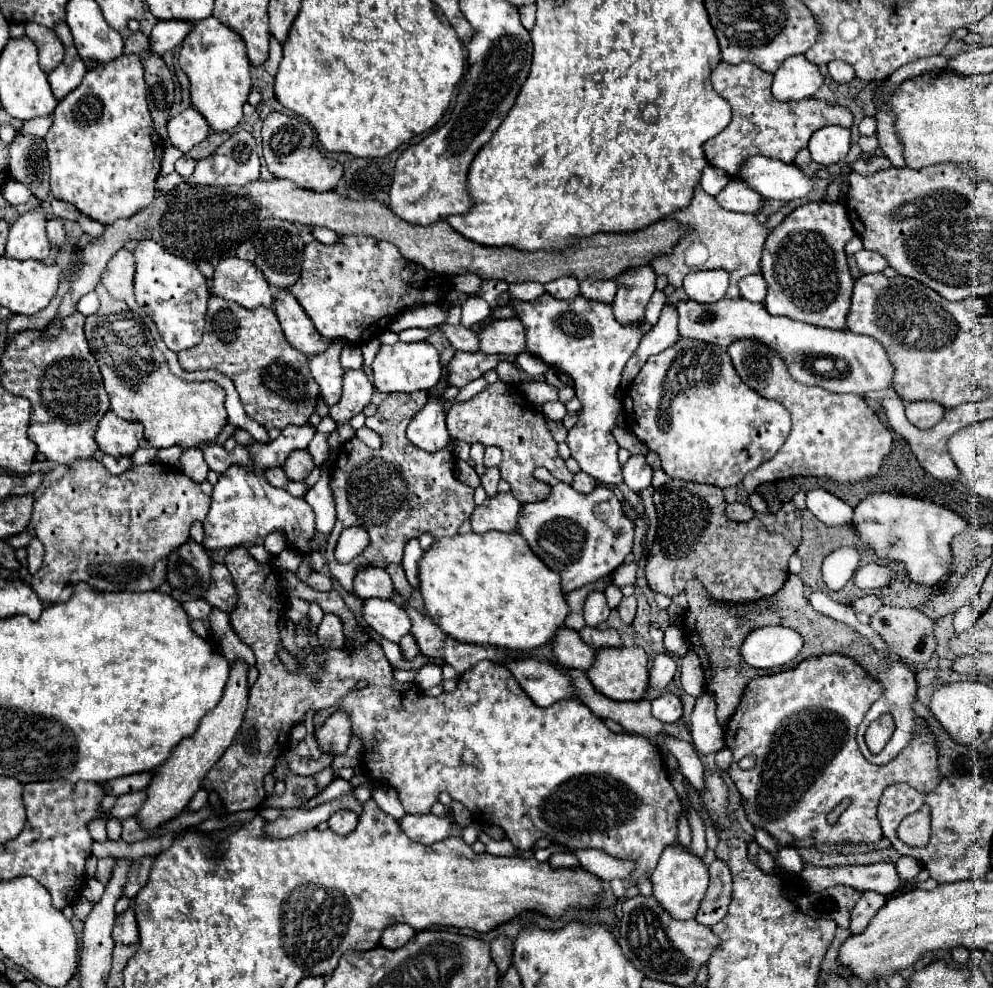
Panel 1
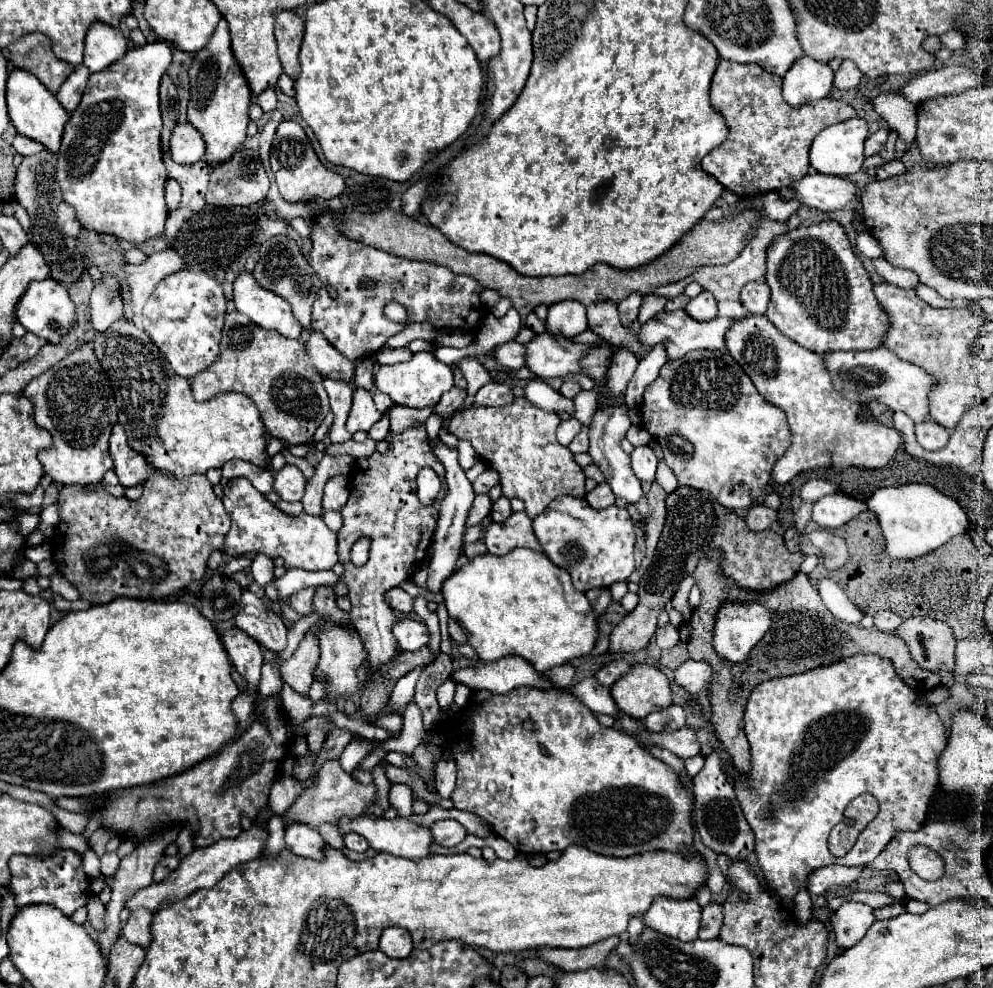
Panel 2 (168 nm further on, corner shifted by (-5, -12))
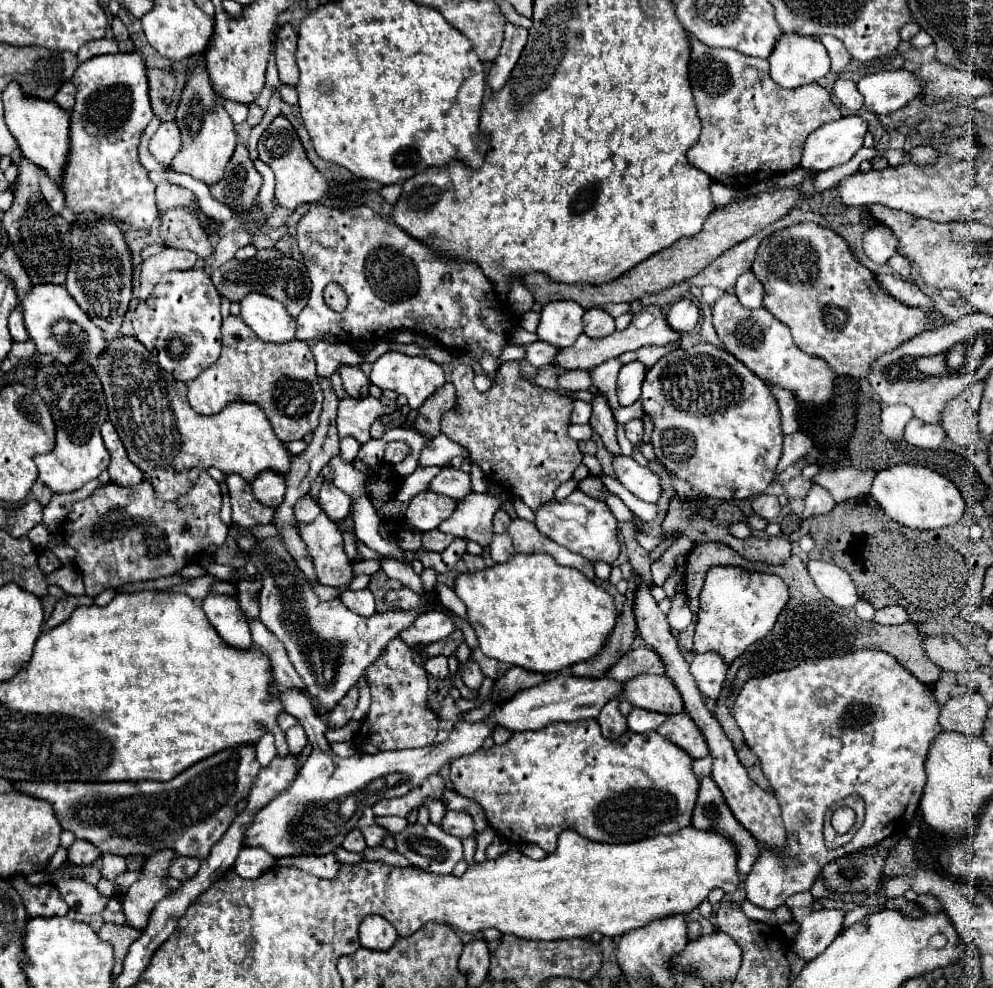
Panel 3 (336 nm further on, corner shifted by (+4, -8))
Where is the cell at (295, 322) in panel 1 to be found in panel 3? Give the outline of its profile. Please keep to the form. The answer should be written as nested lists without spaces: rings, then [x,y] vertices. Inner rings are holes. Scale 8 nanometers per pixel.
[[[340,366],[338,368],[342,374],[342,382],[346,392],[352,398],[360,398],[360,396],[368,396],[368,388],[370,388],[370,378],[360,370],[360,366]]]

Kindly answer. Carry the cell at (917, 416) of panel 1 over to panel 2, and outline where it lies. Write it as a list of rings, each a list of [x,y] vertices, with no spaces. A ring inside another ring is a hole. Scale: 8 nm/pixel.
[[[931,420],[915,424],[915,434],[917,434],[917,442],[925,450],[941,450],[949,440],[949,430]]]

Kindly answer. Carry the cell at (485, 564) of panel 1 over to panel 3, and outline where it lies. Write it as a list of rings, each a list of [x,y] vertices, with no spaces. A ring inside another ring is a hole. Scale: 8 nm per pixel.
[[[518,554],[510,562],[496,564],[482,572],[460,574],[454,590],[468,606],[468,622],[474,628],[480,648],[486,656],[506,662],[508,666],[520,666],[540,674],[560,672],[562,668],[596,656],[604,648],[614,624],[618,622],[618,608],[606,590],[588,580],[580,570],[560,566],[548,554]]]

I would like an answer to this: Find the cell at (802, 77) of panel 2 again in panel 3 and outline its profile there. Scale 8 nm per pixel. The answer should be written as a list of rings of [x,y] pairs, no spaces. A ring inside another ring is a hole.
[[[782,34],[768,62],[772,80],[784,88],[818,82],[830,72],[830,58],[822,42],[800,34]]]

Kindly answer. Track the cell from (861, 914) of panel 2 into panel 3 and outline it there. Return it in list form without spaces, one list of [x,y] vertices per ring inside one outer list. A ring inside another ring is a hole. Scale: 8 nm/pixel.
[[[810,892],[794,894],[786,900],[792,910],[792,922],[798,924],[798,932],[792,940],[792,952],[810,962],[822,954],[842,930],[844,910],[812,910],[814,896]]]

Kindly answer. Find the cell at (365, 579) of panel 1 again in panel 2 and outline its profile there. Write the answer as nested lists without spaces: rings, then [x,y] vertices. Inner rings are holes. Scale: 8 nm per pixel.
[[[391,588],[391,590],[385,594],[385,598],[387,598],[387,604],[389,604],[393,610],[397,610],[397,612],[409,614],[409,612],[413,610],[413,598],[411,598],[405,590],[401,590],[401,588]]]

